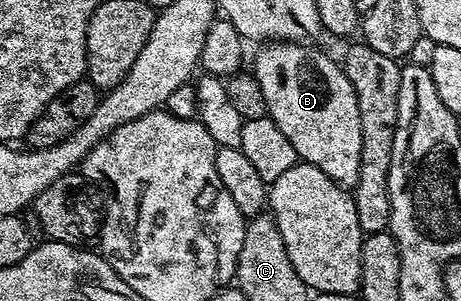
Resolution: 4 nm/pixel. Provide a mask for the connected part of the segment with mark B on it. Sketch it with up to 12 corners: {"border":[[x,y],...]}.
{"border":[[264,45],[253,77],[300,159],[338,186],[361,172],[361,112],[342,65]]}

